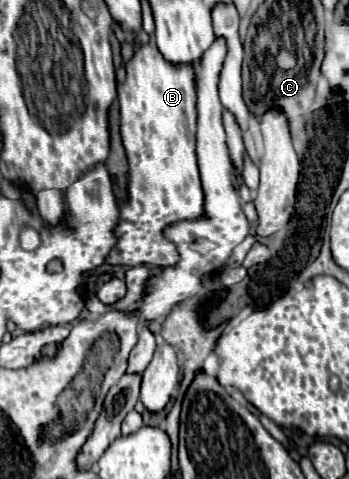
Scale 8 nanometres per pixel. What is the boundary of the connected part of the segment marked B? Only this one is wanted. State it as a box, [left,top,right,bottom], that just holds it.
[105,43,205,267]

